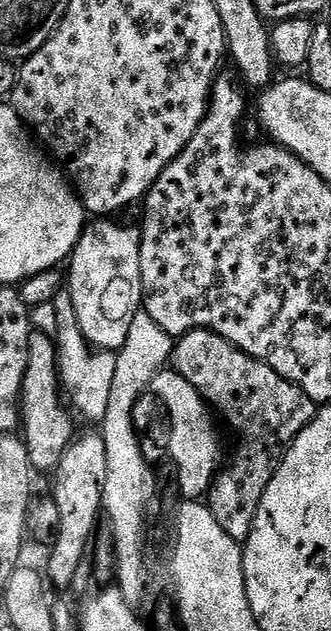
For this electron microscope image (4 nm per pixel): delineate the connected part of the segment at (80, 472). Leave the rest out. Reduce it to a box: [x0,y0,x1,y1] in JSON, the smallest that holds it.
[47,428,107,590]

